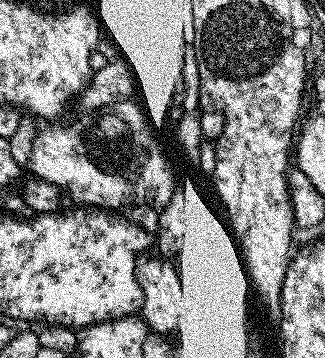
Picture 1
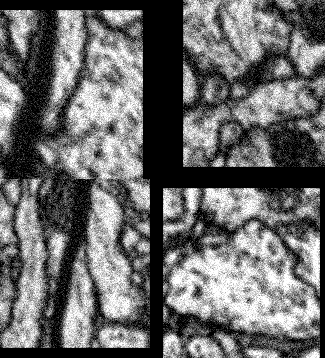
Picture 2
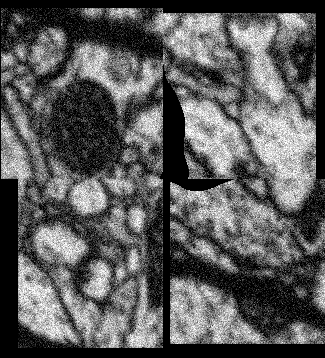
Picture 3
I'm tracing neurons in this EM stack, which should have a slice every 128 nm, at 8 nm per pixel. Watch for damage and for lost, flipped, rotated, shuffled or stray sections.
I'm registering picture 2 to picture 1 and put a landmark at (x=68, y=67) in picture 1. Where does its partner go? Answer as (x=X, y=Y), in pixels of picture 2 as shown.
(x=265, y=71)

